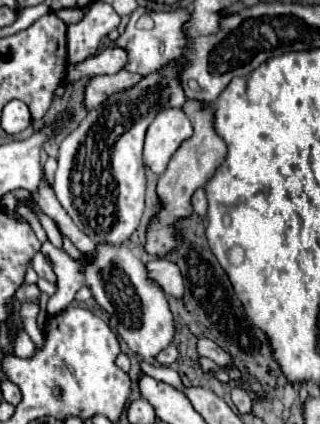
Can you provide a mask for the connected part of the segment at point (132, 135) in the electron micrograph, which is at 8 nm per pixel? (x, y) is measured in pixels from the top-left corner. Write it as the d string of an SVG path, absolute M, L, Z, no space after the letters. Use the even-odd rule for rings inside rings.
M162 67L160 71L146 75L136 87L120 91L108 97L100 107L92 109L86 119L60 143L58 155L58 169L54 181L54 193L72 221L84 231L94 243L122 243L128 241L130 235L136 231L142 211L144 211L144 161L142 161L142 145L144 135L152 119L162 107L182 107L186 95L178 81L176 67Z

